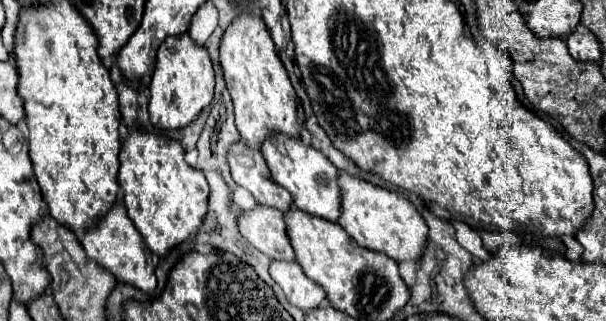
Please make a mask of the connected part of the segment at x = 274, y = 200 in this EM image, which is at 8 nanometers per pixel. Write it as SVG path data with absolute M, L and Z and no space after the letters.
M243 140L233 142L227 152L227 162L235 184L249 190L257 204L273 206L283 212L293 204L289 192L271 178L267 162L259 150L253 150Z

